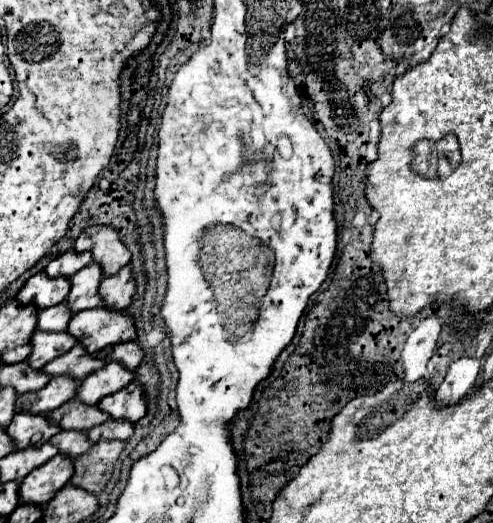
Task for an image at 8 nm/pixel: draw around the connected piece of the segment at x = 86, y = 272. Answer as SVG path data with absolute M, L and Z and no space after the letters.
M96 261L88 263L82 271L78 271L76 275L70 277L72 289L70 289L70 295L66 297L66 305L72 309L72 313L84 311L84 309L94 309L102 303L102 299L98 295L98 287L100 287L102 279L104 279L104 273L102 273L100 265L96 265Z

